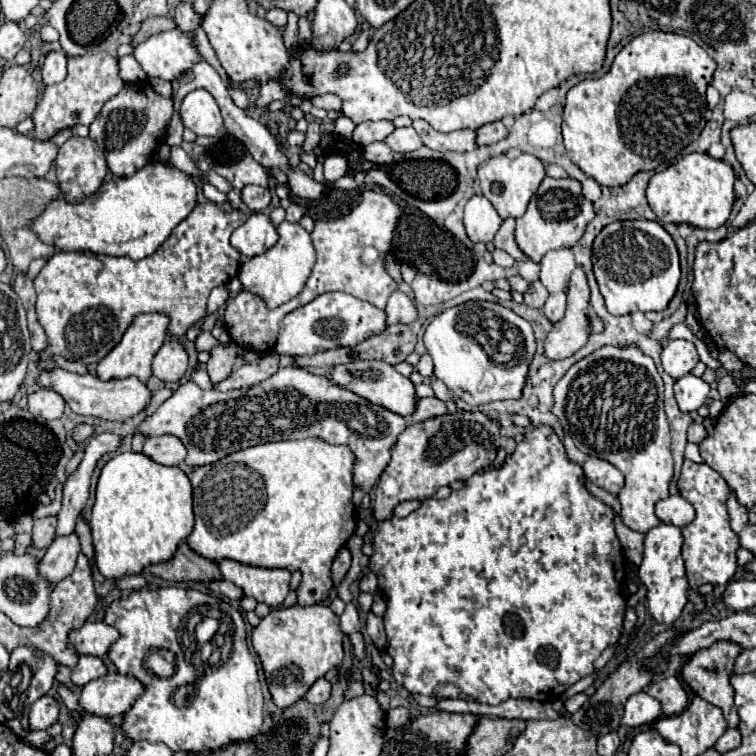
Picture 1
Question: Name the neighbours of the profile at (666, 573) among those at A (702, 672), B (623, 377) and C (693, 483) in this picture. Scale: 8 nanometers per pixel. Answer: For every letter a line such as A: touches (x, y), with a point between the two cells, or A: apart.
A: apart
B: touches (651, 528)
C: touches (683, 558)

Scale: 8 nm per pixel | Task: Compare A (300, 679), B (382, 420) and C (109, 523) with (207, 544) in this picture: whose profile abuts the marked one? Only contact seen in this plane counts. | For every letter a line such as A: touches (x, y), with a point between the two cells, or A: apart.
A: touches (308, 605)
B: touches (294, 439)
C: touches (192, 506)

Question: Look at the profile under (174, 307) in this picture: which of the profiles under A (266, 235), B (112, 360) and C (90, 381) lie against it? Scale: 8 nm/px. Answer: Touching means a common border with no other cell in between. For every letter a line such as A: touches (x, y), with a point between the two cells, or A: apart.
A: touches (231, 234)
B: touches (129, 325)
C: touches (48, 369)

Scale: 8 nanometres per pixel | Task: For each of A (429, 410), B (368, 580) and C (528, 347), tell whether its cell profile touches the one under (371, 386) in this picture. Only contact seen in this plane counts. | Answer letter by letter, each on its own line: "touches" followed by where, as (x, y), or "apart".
A: touches (414, 411)
B: apart
C: apart

